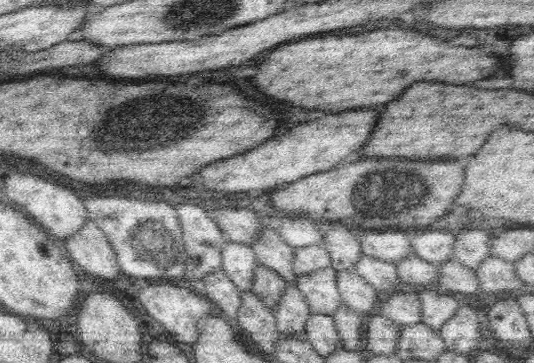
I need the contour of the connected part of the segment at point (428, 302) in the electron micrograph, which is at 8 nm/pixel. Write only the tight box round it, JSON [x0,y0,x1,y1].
[417,288,459,331]

